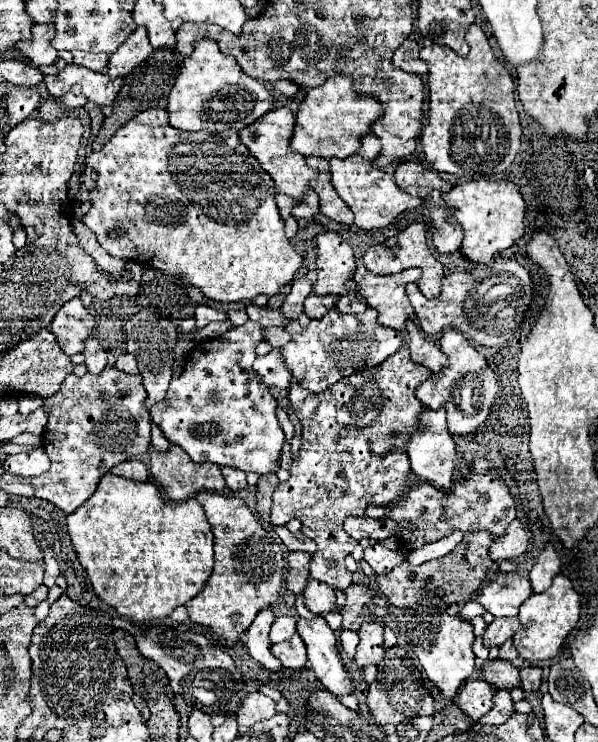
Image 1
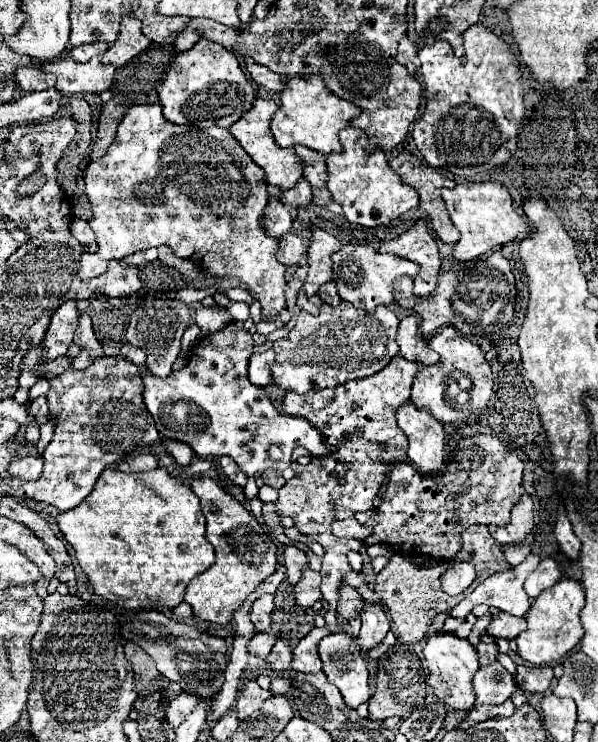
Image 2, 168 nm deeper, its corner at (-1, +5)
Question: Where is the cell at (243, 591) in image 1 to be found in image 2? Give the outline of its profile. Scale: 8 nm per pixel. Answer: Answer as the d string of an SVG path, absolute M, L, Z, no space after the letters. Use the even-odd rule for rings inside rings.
M195 477L191 481L191 489L201 501L203 515L207 519L205 537L213 545L217 559L207 571L191 579L185 589L185 601L203 621L225 625L231 621L233 611L245 601L245 597L275 571L277 545L273 543L273 535L269 535L265 527L239 501L225 493L215 479Z

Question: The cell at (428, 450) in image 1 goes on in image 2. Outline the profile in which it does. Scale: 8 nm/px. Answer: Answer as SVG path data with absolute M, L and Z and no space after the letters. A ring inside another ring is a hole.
M407 401L397 409L397 425L407 435L409 461L425 473L439 471L443 467L445 433L437 419Z

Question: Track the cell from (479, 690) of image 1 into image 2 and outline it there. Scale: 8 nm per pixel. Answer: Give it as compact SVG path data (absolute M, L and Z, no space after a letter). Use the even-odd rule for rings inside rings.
M499 661L481 667L473 677L473 685L477 693L475 705L497 705L517 691L513 675Z

